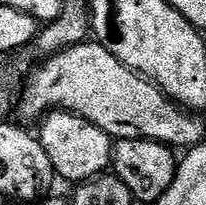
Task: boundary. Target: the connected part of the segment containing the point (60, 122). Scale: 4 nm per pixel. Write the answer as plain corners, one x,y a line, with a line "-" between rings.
52,110
43,117
44,129
38,132
38,139
50,154
57,177
61,181
69,180
72,186
79,186
95,180
107,173
114,164
114,140
98,126
77,116
75,112

